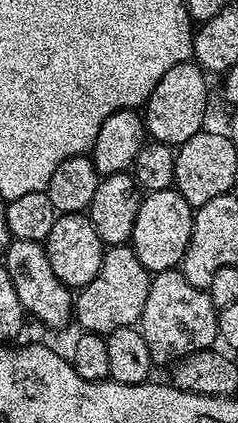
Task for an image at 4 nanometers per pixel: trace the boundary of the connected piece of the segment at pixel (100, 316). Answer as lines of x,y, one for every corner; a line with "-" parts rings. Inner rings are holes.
131,243
105,247
98,274
94,274
86,287
75,293
75,323
80,323
79,327
85,332
101,334
139,325
142,309
146,306
146,294
150,294
151,281
152,276
138,260

